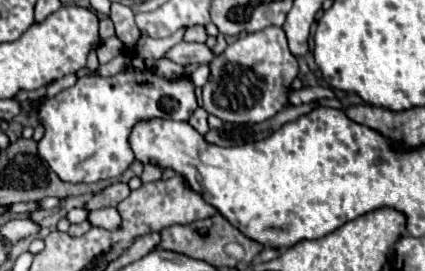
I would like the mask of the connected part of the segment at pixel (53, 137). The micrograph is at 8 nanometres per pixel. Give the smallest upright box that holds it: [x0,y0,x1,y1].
[38,64,198,182]

